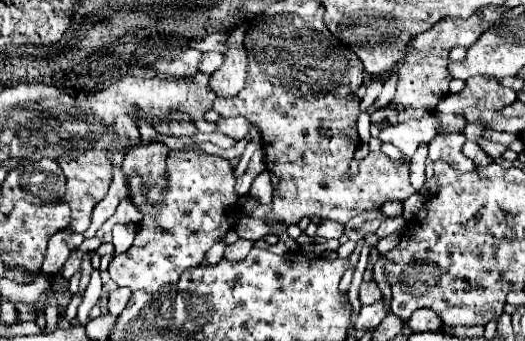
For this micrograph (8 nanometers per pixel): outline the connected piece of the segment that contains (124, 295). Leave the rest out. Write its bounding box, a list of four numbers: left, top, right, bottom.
[109,287,131,317]

